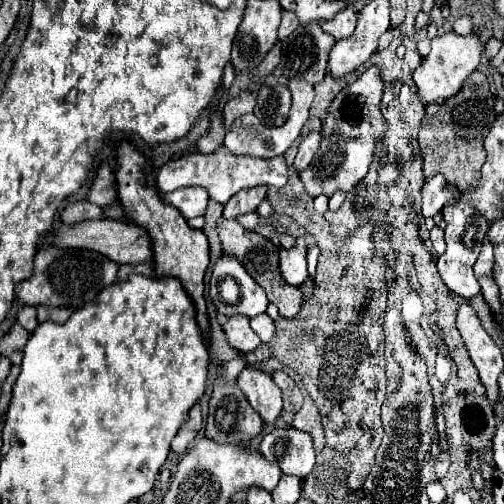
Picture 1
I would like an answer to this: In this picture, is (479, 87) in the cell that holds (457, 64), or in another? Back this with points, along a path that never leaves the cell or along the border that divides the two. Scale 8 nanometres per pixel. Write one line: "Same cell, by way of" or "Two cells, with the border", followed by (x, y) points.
Two cells, with the border (445, 100), (451, 98), (451, 96), (456, 96), (461, 91), (467, 76), (478, 71)

